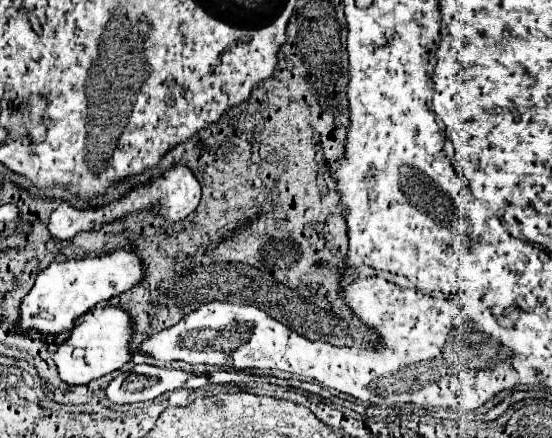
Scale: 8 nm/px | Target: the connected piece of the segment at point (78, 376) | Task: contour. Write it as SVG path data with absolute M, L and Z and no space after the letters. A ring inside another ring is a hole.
M111 304L95 306L87 316L83 316L83 320L79 320L79 324L75 324L71 336L53 354L53 360L59 368L59 376L63 378L63 382L87 384L95 378L101 378L109 372L123 368L133 358L133 352L129 348L133 328L135 322L125 308L115 308Z

